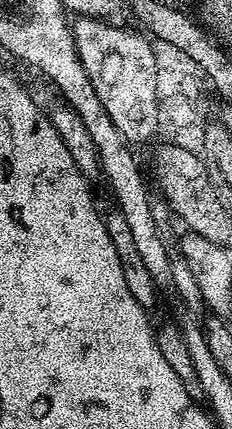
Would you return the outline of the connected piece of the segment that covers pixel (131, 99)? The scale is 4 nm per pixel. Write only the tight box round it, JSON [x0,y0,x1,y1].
[71,16,160,145]

